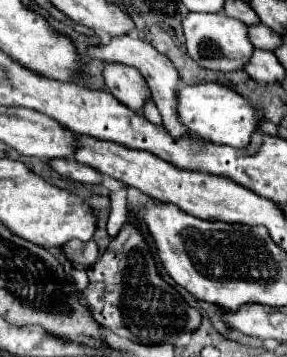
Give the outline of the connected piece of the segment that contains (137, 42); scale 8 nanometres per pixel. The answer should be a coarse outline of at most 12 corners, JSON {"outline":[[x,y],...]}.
{"outline":[[133,37],[89,49],[135,67],[151,87],[173,139],[197,137],[179,121],[179,73],[171,59]]}

